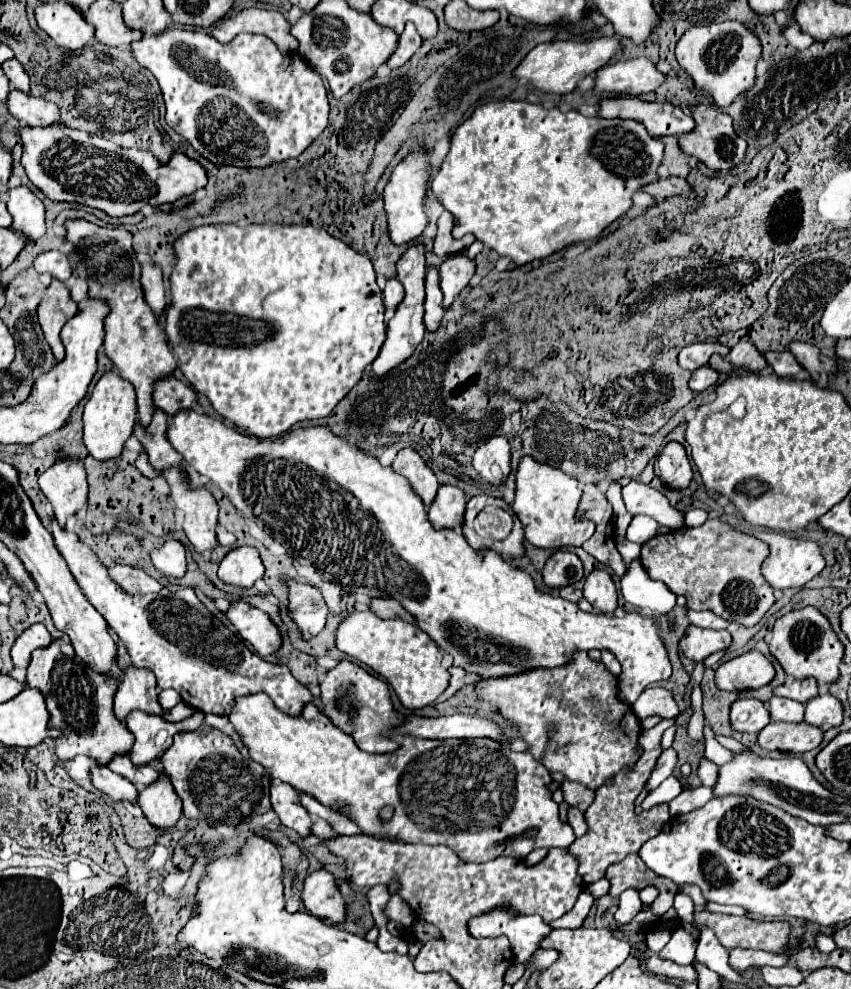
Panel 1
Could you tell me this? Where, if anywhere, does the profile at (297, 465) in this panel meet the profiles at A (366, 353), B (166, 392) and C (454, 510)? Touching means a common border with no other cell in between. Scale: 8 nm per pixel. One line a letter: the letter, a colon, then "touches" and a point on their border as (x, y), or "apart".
A: touches (247, 433)
B: touches (181, 409)
C: touches (438, 529)

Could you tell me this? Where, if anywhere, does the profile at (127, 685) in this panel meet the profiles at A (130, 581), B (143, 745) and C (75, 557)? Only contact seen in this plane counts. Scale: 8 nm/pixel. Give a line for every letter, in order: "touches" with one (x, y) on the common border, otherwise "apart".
A: apart
B: touches (144, 713)
C: touches (151, 672)

